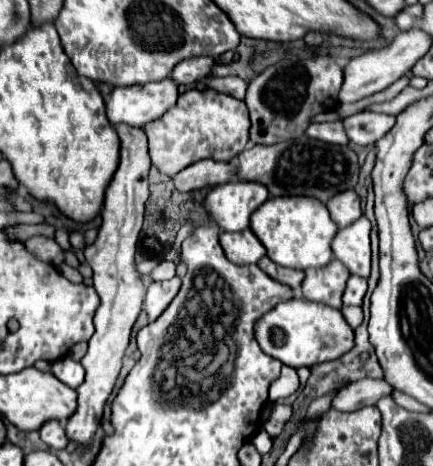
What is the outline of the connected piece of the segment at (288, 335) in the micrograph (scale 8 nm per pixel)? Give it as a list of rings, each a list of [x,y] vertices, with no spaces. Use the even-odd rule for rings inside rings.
[[[291,299],[291,301],[279,303],[275,309],[271,309],[267,315],[263,315],[257,321],[255,337],[259,347],[267,355],[281,359],[285,365],[293,369],[339,359],[353,347],[353,329],[347,325],[341,311],[329,309],[327,305],[321,305],[321,303],[311,303],[307,299]],[[325,335],[331,335],[335,343],[325,345],[323,343]]]

